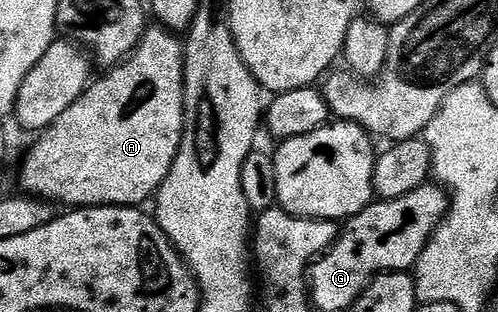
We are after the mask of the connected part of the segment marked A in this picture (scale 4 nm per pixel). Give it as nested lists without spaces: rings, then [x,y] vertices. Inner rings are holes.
[[[158,24],[144,30],[139,47],[126,62],[108,69],[104,78],[96,77],[86,92],[36,137],[39,139],[24,156],[23,167],[19,170],[19,186],[24,195],[42,198],[60,207],[63,205],[63,208],[139,208],[146,198],[147,201],[154,199],[159,185],[165,176],[169,176],[169,168],[173,168],[173,160],[183,139],[183,126],[187,122],[183,95],[185,46],[175,38],[178,37],[172,31]]]

